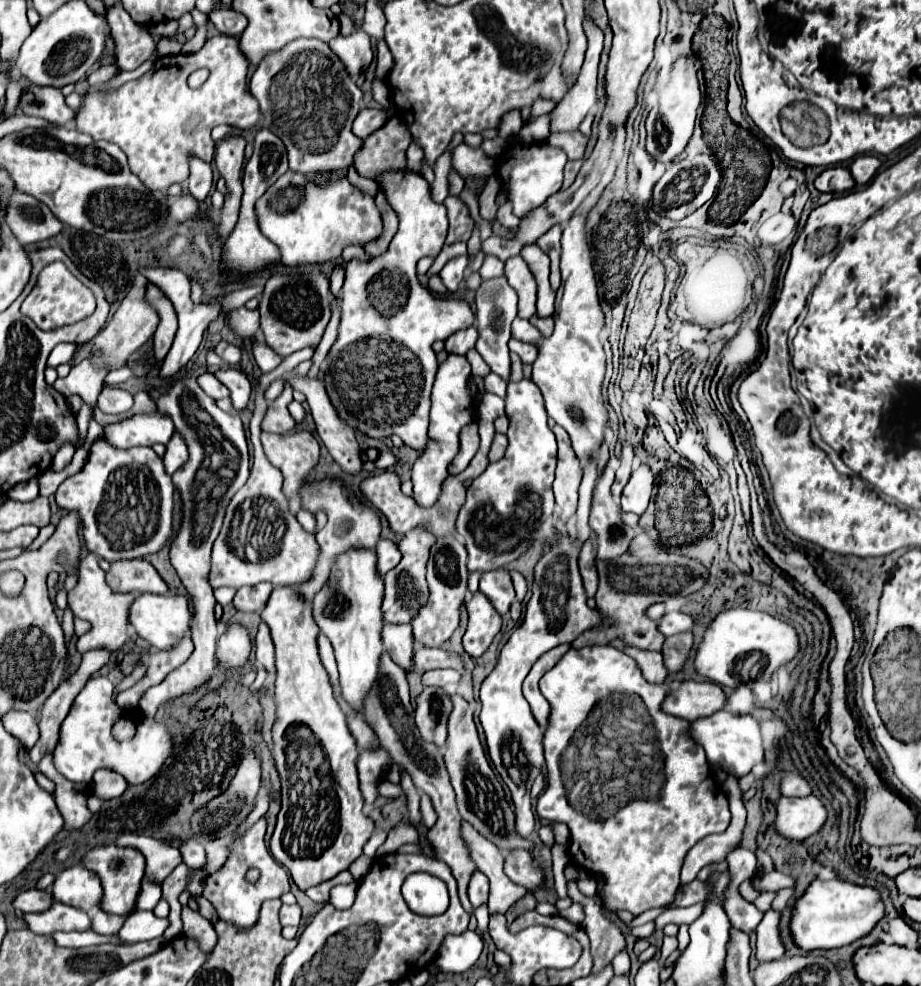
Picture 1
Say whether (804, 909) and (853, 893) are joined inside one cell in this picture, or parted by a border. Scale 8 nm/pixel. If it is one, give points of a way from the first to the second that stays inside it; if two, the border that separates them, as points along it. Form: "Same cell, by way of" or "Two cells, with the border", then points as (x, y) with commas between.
Same cell, by way of (829, 909)

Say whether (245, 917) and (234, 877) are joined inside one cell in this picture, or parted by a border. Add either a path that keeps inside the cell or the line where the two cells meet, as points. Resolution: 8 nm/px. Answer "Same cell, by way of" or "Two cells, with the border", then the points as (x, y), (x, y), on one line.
Same cell, by way of (240, 897)

